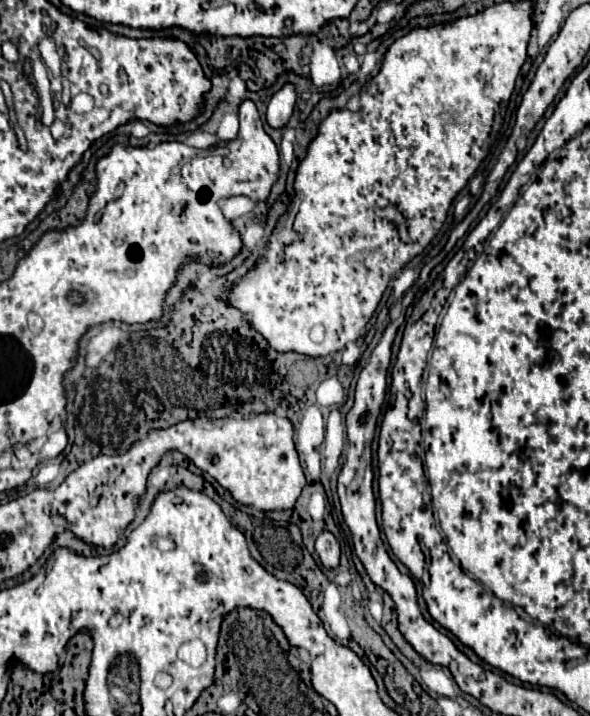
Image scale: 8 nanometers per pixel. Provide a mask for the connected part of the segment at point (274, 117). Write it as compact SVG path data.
M288 82L278 92L274 92L268 102L268 110L266 110L268 124L272 128L286 126L294 112L294 102L296 102L296 86Z

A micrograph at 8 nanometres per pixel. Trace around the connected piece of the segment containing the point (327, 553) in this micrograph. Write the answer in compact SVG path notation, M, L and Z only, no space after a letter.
M323 531L315 541L315 553L326 568L336 568L340 562L338 540L329 531Z

